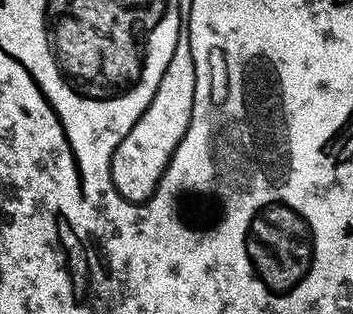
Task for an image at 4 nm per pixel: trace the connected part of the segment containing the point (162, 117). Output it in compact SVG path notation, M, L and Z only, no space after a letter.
M182 17L178 21L178 39L174 42L172 61L152 93L152 101L144 113L132 125L132 129L116 145L110 158L110 176L112 185L124 197L133 203L145 203L152 197L164 169L169 165L172 153L182 144L184 133L192 121L192 105L196 97L196 65L190 48L190 20Z

